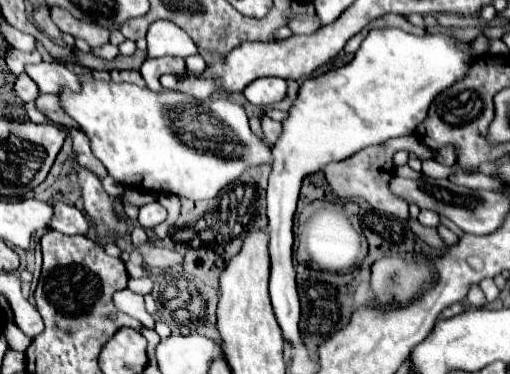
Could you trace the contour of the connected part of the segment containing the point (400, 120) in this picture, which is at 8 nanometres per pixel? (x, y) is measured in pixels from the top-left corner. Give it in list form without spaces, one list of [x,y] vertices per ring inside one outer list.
[[[375,29],[361,43],[353,61],[325,75],[305,79],[299,97],[283,121],[283,133],[273,147],[273,171],[267,185],[269,253],[271,253],[271,305],[283,339],[301,345],[301,305],[293,269],[293,215],[299,187],[305,175],[321,171],[331,161],[343,161],[357,151],[385,143],[381,137],[411,135],[427,117],[431,101],[457,79],[463,79],[473,57],[457,49],[457,39],[435,35],[411,35],[401,29]]]

